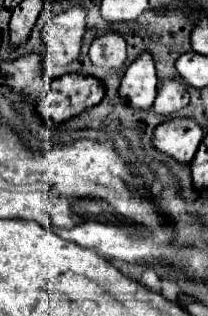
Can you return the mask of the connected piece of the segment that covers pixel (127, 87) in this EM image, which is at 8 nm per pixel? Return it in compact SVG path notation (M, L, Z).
M143 54L125 70L119 86L119 96L131 108L149 110L153 106L157 96L157 72L149 54Z

